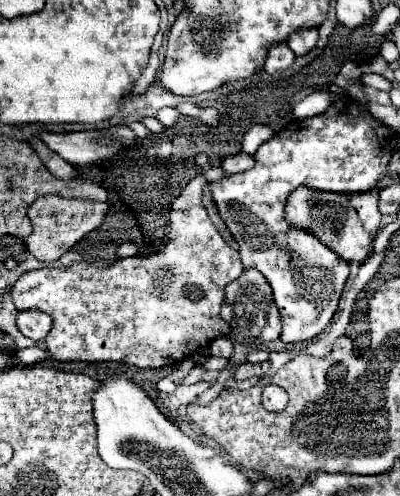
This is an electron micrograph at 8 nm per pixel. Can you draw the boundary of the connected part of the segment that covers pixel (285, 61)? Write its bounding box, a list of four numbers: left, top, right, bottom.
[265,44,295,72]

